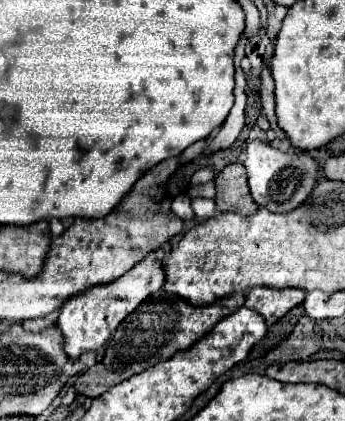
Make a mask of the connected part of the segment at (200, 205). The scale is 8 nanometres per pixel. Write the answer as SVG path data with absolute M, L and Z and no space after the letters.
M193 199L191 201L191 207L193 207L193 213L201 219L207 219L207 217L213 217L215 215L215 201L213 199Z

